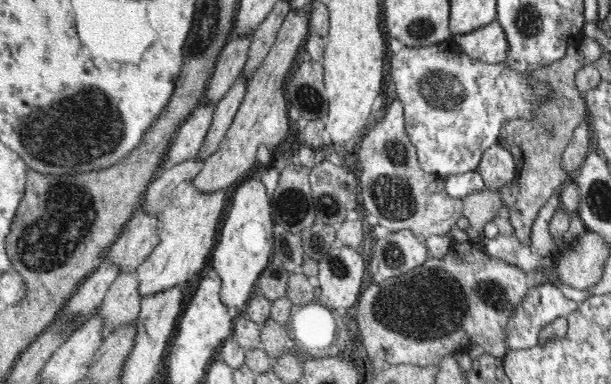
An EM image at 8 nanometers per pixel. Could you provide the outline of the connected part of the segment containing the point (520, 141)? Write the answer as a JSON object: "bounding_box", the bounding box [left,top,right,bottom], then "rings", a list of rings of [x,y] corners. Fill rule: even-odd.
{"bounding_box":[497,45,587,244],"rings":[[[570,45],[565,57],[550,66],[529,72],[531,85],[547,81],[551,87],[551,96],[545,100],[537,100],[535,105],[541,105],[539,117],[536,122],[529,123],[525,119],[514,119],[504,123],[498,135],[497,144],[505,147],[515,159],[514,181],[520,186],[515,204],[508,210],[508,219],[513,226],[514,237],[523,244],[531,244],[531,228],[539,214],[541,207],[553,194],[572,179],[572,175],[561,169],[561,154],[573,138],[577,126],[587,119],[584,94],[575,85],[575,74],[586,64],[580,48]]]}

